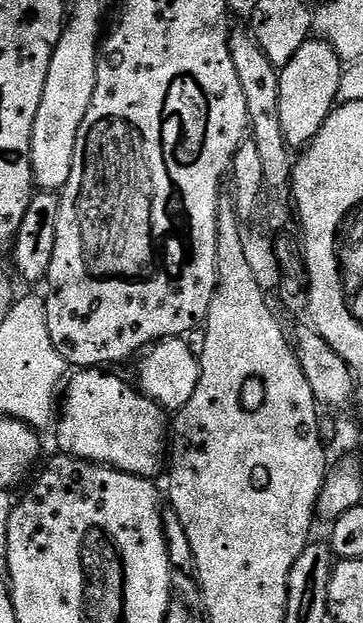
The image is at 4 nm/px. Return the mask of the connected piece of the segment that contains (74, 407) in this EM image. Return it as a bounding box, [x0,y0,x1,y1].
[56,368,172,480]

